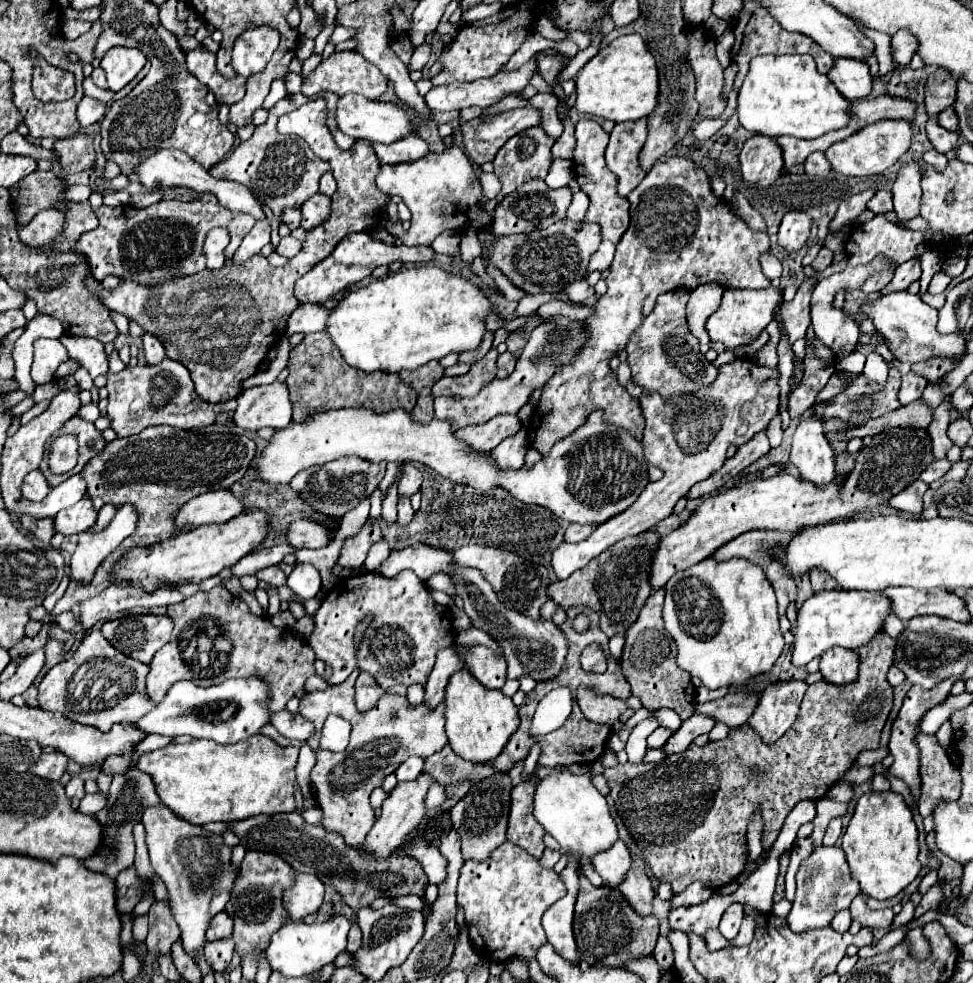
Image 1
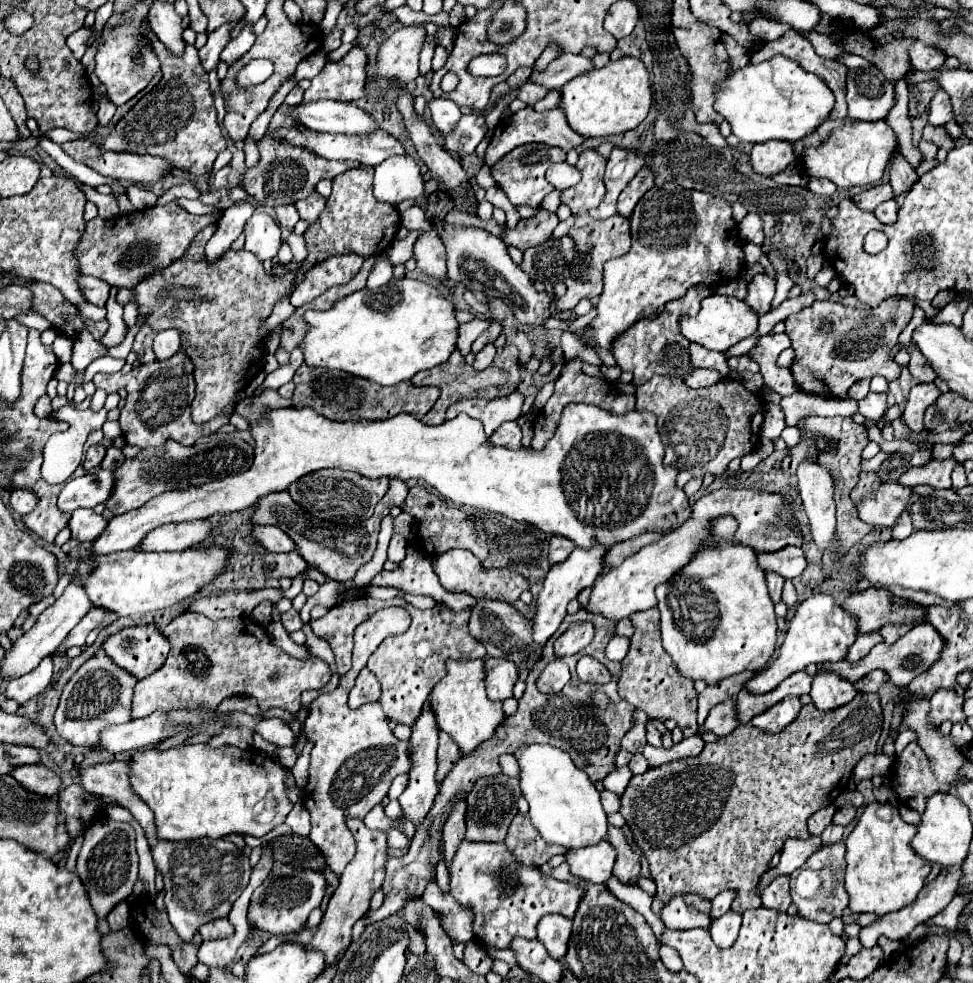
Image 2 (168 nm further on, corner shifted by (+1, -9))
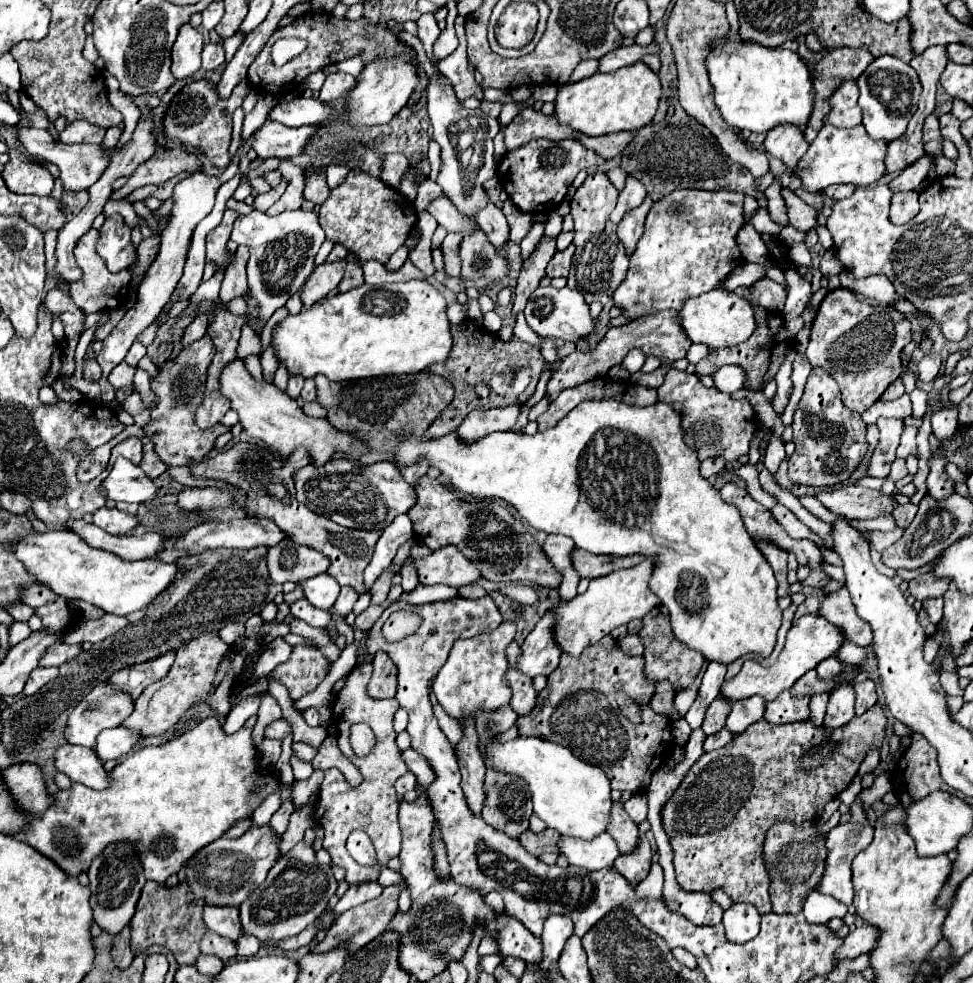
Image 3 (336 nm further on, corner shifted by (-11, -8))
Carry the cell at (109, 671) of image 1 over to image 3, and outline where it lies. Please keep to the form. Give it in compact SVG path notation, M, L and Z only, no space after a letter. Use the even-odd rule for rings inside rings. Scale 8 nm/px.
M98 684L70 714L66 722L68 744L96 746L96 736L106 728L120 726L134 710L128 694L116 692L110 684Z

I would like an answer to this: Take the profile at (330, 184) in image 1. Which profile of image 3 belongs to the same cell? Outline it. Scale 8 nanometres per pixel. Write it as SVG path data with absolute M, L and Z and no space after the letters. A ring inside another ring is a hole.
M328 164L328 168L326 168L328 186L330 188L340 186L344 182L344 178L348 176L348 172L350 172L350 166L346 166L346 164Z

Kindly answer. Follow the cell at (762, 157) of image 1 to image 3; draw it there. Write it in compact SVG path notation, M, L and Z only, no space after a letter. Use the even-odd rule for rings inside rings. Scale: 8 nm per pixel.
M776 126L776 130L766 134L764 146L772 156L780 158L790 170L796 168L798 160L808 150L808 142L804 140L800 126Z

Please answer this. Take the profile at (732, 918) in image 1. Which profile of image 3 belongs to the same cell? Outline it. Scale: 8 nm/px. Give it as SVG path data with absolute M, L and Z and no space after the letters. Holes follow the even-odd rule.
M734 904L732 908L724 910L722 924L726 928L726 938L742 944L760 932L760 914L752 904Z

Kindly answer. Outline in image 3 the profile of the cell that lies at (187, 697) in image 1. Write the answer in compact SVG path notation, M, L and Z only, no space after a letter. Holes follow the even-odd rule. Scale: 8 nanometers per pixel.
M122 726L104 730L98 734L98 740L96 740L96 756L102 764L108 760L118 760L126 756L138 740L140 740L138 734Z

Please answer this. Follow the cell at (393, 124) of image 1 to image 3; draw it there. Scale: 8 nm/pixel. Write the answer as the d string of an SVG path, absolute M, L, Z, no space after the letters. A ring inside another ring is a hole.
M294 98L290 102L282 102L276 104L270 112L268 118L274 122L280 122L284 126L306 126L306 124L320 124L324 120L328 120L328 116L332 116L334 110L330 106L326 106L320 100L308 100L308 98Z

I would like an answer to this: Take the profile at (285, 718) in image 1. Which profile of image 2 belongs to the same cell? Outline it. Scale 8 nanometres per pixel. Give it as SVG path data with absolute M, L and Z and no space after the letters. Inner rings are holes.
M262 719L256 729L258 735L264 735L266 741L276 743L278 747L292 747L294 745L294 733L282 719Z

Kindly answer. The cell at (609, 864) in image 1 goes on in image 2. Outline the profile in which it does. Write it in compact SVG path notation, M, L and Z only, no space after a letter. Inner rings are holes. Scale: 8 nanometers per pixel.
M600 841L592 847L572 849L566 855L570 871L590 883L604 883L612 877L616 863L616 849L608 841Z

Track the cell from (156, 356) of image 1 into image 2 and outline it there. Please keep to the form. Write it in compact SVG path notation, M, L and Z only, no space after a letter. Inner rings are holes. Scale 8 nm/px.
M168 329L168 331L160 331L156 337L154 337L154 355L158 361L164 361L168 357L172 357L174 353L180 351L180 331L174 331L174 329Z

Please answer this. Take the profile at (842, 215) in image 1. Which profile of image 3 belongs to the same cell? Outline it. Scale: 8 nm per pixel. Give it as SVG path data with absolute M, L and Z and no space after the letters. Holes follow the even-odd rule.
M922 156L918 162L914 162L912 166L908 166L900 176L896 176L888 186L892 192L900 192L900 190L914 190L916 186L920 186L920 182L928 176L928 170L932 166L932 156Z

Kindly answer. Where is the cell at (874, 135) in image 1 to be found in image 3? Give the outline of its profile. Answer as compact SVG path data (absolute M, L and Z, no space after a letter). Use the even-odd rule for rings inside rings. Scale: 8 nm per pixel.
M824 124L816 140L810 144L808 152L800 158L796 176L802 180L802 188L806 192L822 192L830 184L870 186L884 176L886 148L888 144L884 140L870 138L864 126L836 128L832 124Z

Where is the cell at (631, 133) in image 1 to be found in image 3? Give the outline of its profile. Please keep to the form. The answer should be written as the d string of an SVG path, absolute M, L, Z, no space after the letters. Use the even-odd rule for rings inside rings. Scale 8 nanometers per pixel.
M628 178L626 180L626 188L620 192L618 196L618 204L616 204L616 210L612 212L610 220L612 222L620 222L624 214L628 214L630 210L634 210L634 206L640 206L646 198L646 188L642 182L636 182L634 178Z

